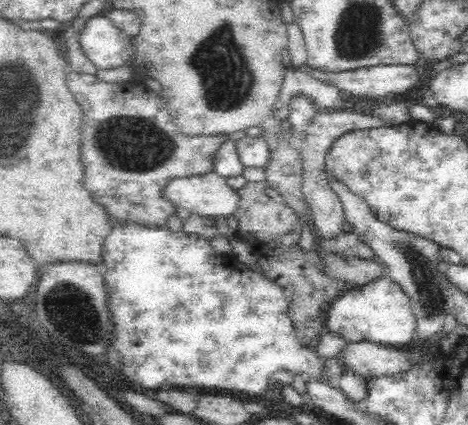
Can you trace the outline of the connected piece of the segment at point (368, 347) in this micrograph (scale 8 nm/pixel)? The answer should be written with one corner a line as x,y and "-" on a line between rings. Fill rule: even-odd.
364,339
344,343
336,355
320,357
320,361
322,371
316,381
324,383
338,383
348,371
370,381
376,377
392,377
410,367
410,357
404,351

